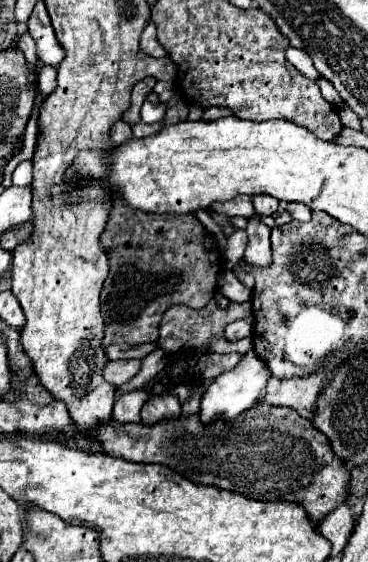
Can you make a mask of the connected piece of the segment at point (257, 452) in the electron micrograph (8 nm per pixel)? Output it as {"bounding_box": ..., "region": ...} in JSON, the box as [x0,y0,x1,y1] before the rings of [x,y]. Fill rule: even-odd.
{"bounding_box":[96,403,350,523],"region":[[[260,403],[228,423],[212,425],[202,425],[198,421],[198,415],[192,415],[190,419],[162,421],[152,427],[142,427],[142,423],[118,425],[110,421],[108,425],[96,429],[96,439],[100,439],[104,453],[112,457],[124,457],[126,461],[160,463],[198,485],[214,485],[258,501],[292,501],[304,505],[310,521],[314,523],[322,521],[328,513],[346,503],[350,495],[350,471],[346,469],[344,461],[340,461],[332,451],[328,437],[324,437],[310,419],[300,417],[294,409],[288,407],[268,407]]]}

